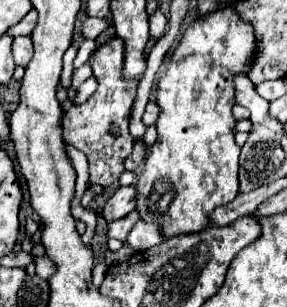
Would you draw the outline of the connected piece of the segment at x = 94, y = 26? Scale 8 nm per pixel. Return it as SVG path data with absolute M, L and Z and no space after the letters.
M88 17L88 19L82 23L82 37L94 41L104 29L108 29L106 23L108 23L106 19L94 19L94 17Z

